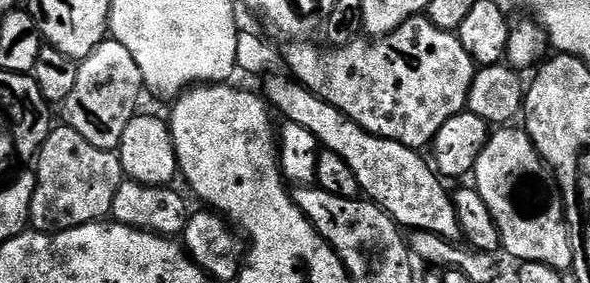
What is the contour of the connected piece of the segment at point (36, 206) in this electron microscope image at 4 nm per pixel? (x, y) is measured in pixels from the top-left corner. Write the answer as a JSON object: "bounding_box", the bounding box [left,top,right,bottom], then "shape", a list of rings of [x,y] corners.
{"bounding_box":[29,123,123,235],"shape":[[[61,123],[51,129],[35,158],[36,165],[37,182],[29,212],[29,225],[36,232],[50,235],[62,233],[110,216],[115,191],[119,191],[123,180],[121,160],[116,152],[91,147],[79,131]]]}

